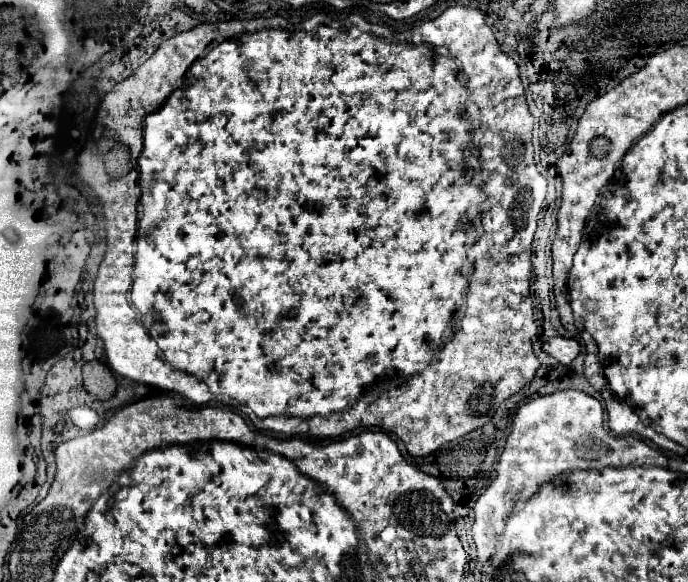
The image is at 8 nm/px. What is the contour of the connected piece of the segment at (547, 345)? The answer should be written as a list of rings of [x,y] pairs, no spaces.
[[[555,334],[543,342],[543,352],[557,358],[561,364],[571,364],[577,358],[577,354],[581,352],[581,346],[573,338],[563,338],[563,336]]]

